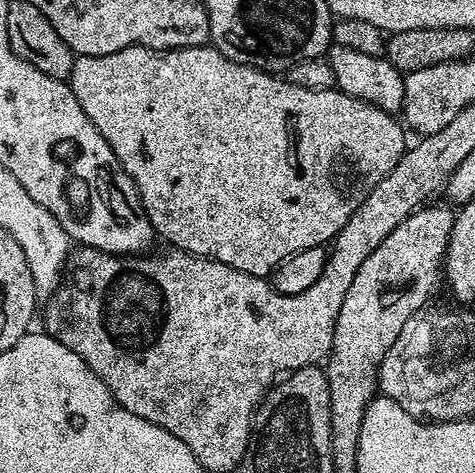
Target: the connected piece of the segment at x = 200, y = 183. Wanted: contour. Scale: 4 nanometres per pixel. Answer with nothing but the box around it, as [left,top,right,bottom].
[69,46,408,277]

